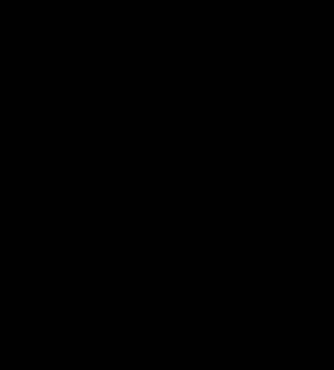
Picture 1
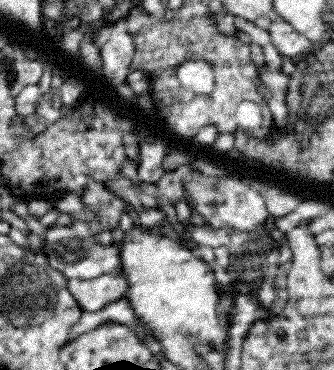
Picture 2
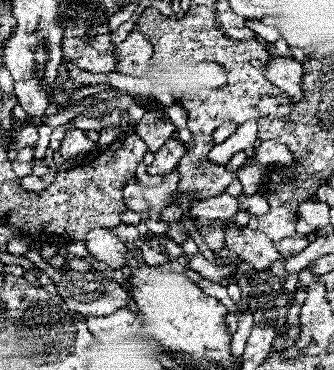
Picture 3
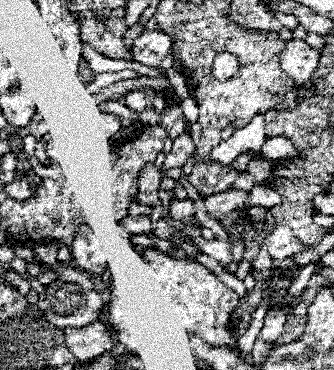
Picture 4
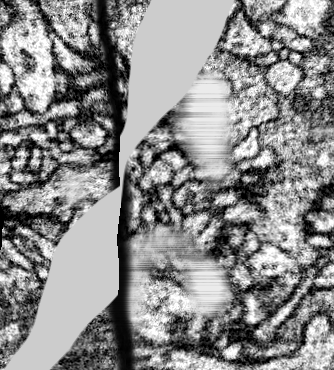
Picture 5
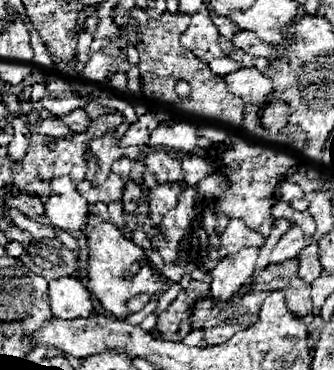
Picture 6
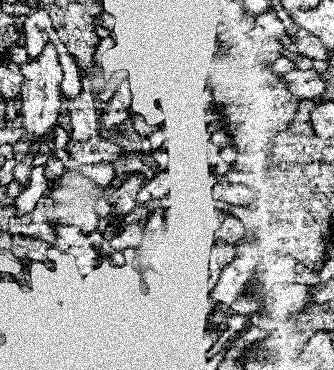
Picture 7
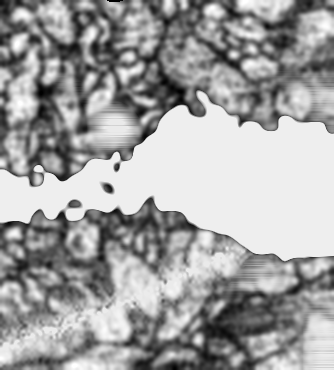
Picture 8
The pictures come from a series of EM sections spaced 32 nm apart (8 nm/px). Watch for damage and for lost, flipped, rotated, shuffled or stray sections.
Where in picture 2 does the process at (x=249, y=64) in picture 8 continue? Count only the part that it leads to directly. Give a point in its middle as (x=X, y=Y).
(x=275, y=88)

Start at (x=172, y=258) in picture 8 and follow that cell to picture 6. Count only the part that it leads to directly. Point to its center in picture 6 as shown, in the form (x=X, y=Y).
(x=166, y=197)

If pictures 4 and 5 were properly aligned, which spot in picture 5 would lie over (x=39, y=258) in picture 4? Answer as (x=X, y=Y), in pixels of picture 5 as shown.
(x=39, y=235)

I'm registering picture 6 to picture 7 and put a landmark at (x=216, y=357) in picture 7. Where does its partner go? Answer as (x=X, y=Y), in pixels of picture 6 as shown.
(x=154, y=313)

